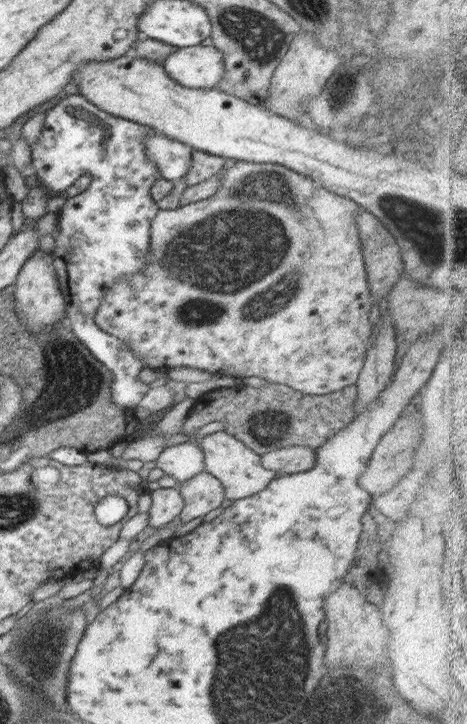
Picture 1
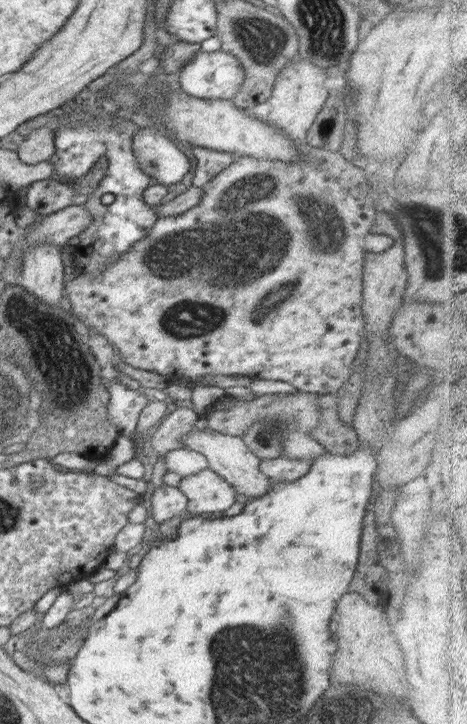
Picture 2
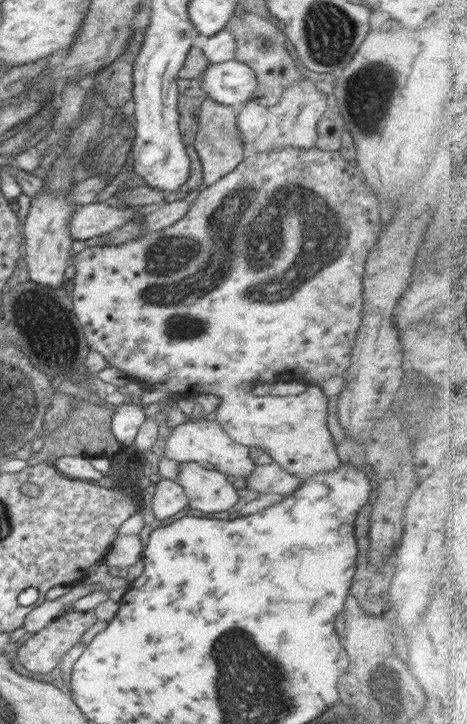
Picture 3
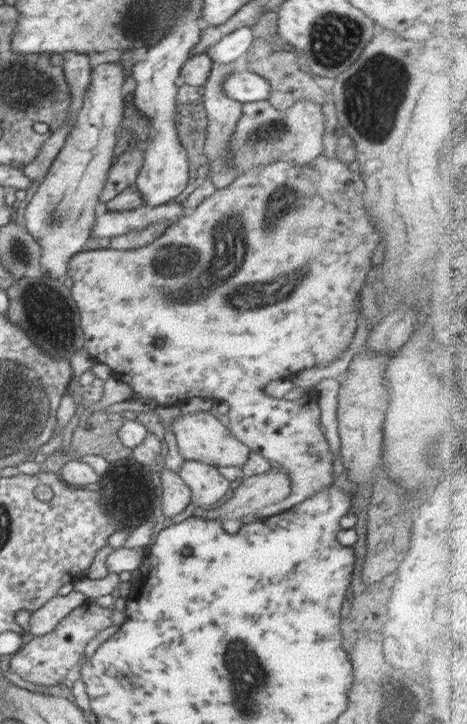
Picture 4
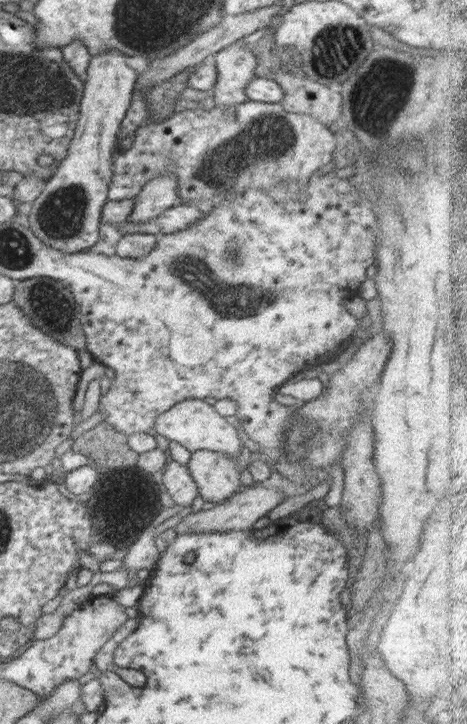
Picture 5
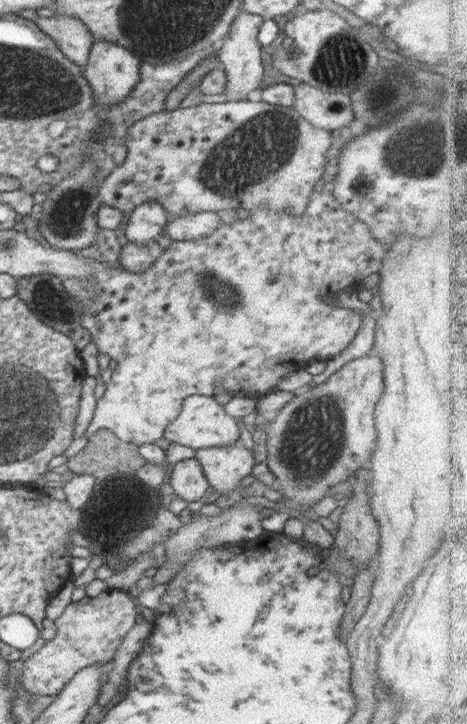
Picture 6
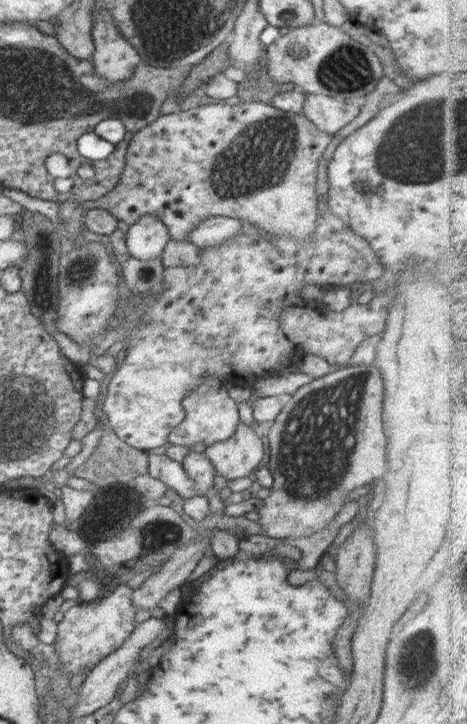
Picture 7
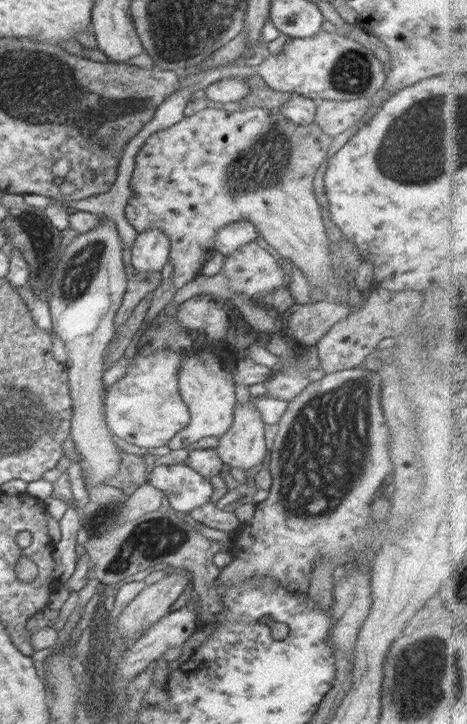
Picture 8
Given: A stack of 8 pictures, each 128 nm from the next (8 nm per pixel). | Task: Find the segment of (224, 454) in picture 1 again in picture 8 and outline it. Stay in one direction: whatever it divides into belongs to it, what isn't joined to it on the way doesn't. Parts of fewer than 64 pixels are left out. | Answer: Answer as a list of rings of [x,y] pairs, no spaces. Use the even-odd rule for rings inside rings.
[[[196,352],[182,362],[179,371],[179,391],[190,412],[190,422],[167,442],[171,450],[177,450],[198,442],[208,436],[221,437],[228,432],[234,420],[234,406],[237,404],[235,382],[228,366],[212,352]]]

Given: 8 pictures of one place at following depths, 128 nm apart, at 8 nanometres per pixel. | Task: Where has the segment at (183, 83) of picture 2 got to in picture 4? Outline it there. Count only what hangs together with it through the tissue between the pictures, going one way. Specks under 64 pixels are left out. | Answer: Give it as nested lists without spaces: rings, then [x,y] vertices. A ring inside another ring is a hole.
[[[249,70],[230,73],[224,83],[224,94],[241,103],[261,101],[270,97],[271,86],[266,79]]]

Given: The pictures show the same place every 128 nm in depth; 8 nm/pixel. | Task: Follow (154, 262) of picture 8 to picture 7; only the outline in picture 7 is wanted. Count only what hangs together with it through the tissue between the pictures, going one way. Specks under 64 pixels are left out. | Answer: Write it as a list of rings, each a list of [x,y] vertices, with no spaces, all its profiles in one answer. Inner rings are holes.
[[[146,214],[129,225],[126,245],[129,256],[137,260],[153,260],[162,255],[169,240],[169,231],[160,217]]]

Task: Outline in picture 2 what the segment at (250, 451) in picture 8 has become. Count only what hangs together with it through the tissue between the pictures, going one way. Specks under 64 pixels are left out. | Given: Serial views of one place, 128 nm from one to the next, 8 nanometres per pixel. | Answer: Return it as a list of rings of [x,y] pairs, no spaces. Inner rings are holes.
[[[207,467],[198,474],[181,477],[177,486],[188,500],[187,512],[202,516],[224,512],[236,502],[236,492],[219,474]]]

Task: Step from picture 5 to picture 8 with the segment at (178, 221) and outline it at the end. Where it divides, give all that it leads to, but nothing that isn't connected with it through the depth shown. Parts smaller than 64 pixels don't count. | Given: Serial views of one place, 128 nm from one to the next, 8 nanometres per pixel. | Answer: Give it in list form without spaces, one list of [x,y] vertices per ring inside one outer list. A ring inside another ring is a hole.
[[[236,221],[217,230],[211,246],[222,255],[231,254],[240,246],[254,242],[258,235],[252,222]]]

